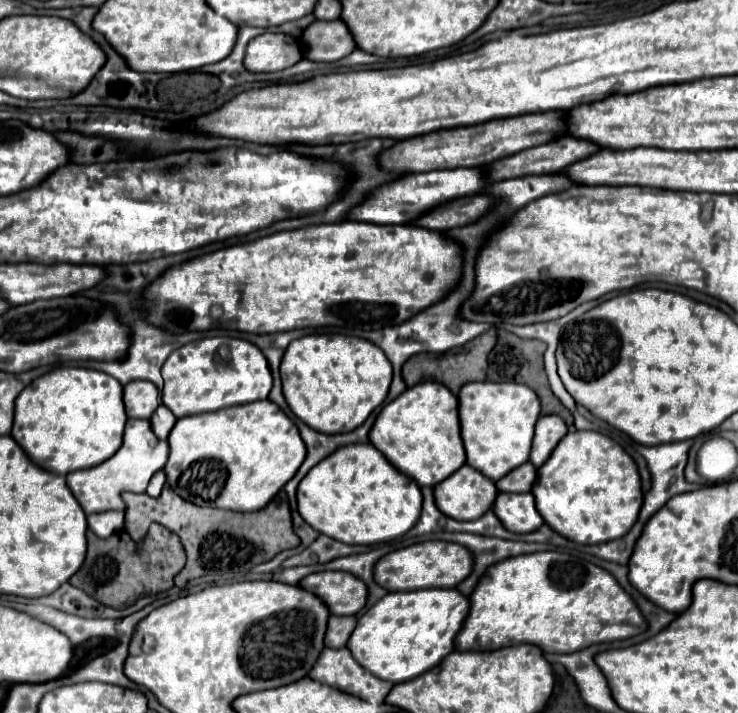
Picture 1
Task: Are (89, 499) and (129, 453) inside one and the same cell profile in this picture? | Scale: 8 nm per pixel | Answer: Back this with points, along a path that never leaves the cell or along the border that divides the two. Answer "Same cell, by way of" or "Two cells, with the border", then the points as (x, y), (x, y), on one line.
Same cell, by way of (87, 488)

